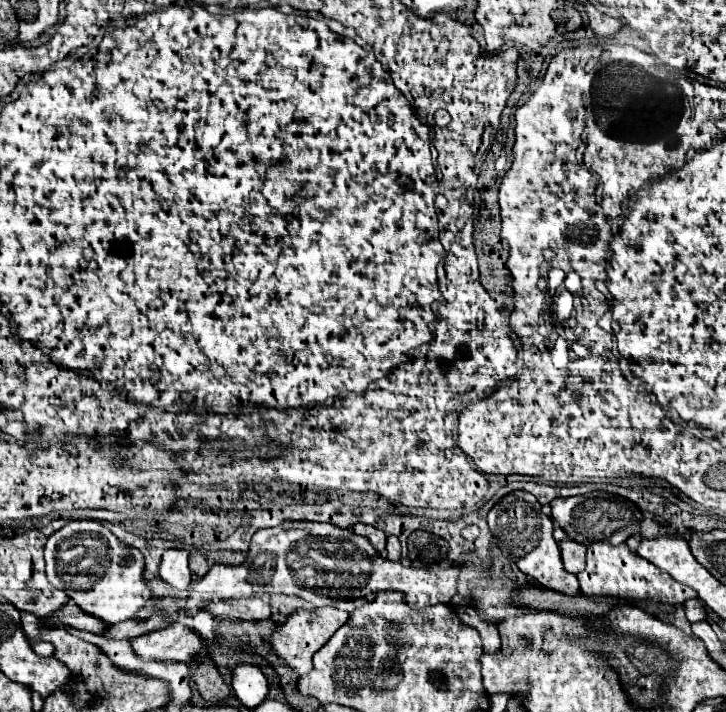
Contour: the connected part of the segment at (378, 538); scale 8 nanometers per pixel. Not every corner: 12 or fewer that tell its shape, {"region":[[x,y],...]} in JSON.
{"region":[[358,523],[352,531],[366,537],[380,557],[386,555],[384,531]]}

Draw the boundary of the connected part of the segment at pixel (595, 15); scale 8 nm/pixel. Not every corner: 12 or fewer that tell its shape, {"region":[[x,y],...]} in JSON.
{"region":[[586,5],[590,29],[600,37],[614,37],[620,31],[620,19],[600,13]]}

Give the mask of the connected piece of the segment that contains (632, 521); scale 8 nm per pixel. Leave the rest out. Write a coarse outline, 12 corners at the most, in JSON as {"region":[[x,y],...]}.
{"region":[[610,493],[550,503],[550,517],[582,545],[624,543],[638,507]]}

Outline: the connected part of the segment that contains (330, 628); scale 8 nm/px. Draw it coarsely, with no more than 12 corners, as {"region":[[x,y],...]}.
{"region":[[298,609],[272,633],[272,649],[300,675],[350,613]]}

